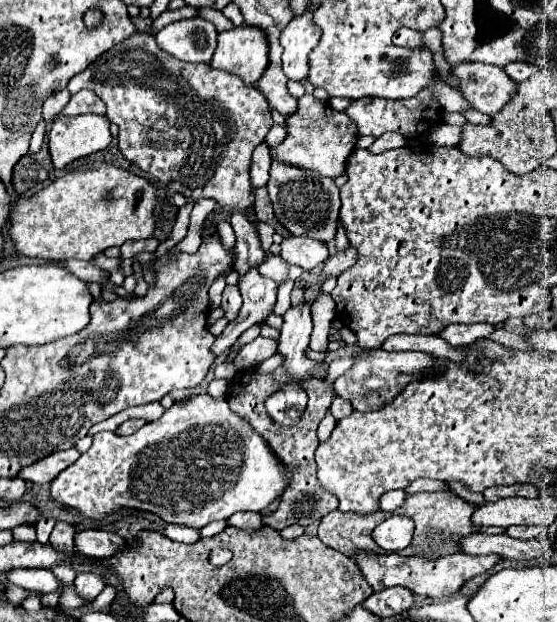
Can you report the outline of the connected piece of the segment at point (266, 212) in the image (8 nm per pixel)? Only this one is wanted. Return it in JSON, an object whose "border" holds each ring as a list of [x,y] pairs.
{"border":[[[266,187],[256,189],[256,191],[254,191],[254,197],[256,197],[256,217],[258,217],[262,223],[272,225],[274,231],[280,233],[282,237],[288,237],[288,229],[284,229],[284,227],[276,221],[274,213],[272,213],[272,203],[270,203],[270,199],[268,199]]]}

